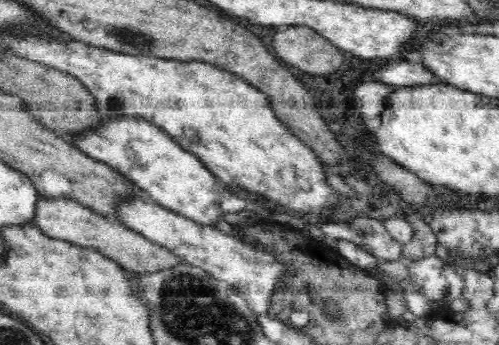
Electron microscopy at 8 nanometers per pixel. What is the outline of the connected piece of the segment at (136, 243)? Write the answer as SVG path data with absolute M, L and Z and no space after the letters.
M40 198L33 217L33 225L53 239L63 240L71 244L91 250L97 250L103 257L115 261L122 268L136 273L153 273L159 269L173 269L182 261L167 248L155 244L129 227L118 223L114 218L103 217L98 212L81 204L77 200L65 198Z

